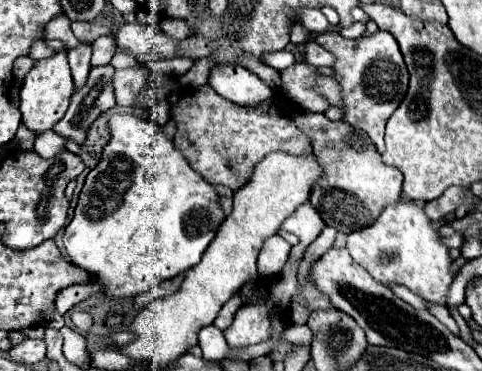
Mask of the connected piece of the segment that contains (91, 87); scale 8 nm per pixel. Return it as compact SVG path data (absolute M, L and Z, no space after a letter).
M111 64L93 66L87 78L87 84L79 90L79 94L73 94L71 106L65 118L61 118L61 122L55 124L53 130L81 144L85 140L85 132L89 124L101 112L115 106L115 92L111 86L113 74L115 74L115 68Z

